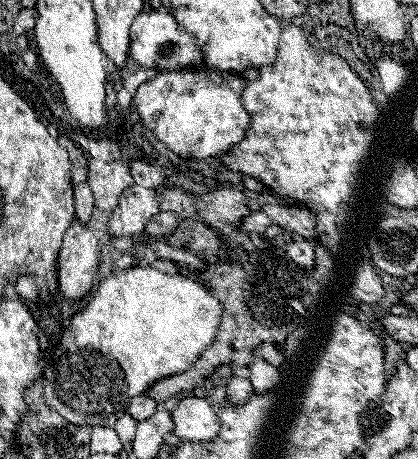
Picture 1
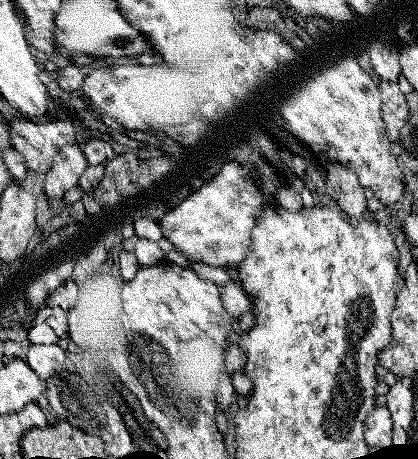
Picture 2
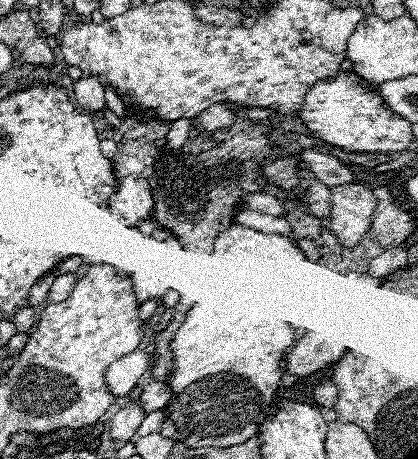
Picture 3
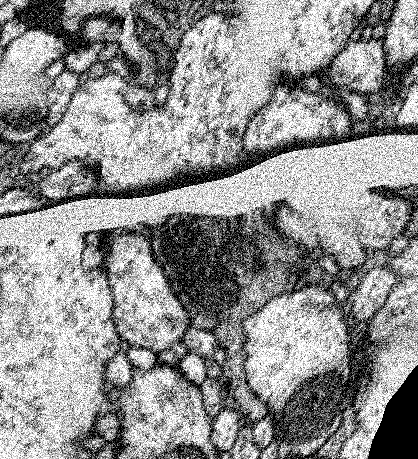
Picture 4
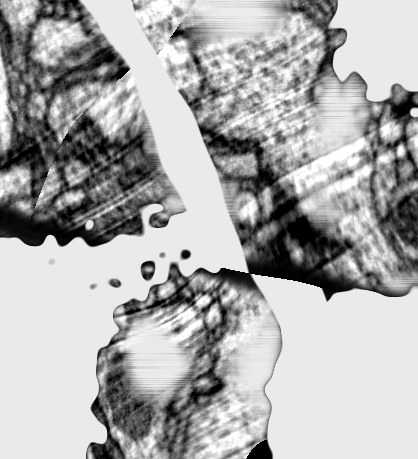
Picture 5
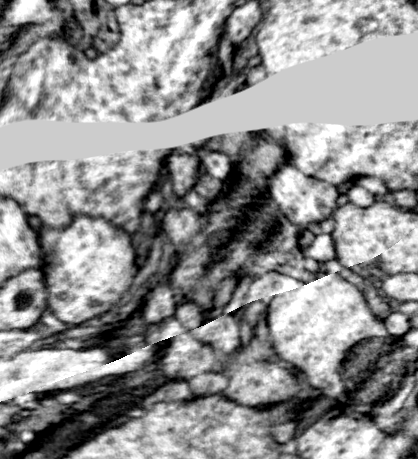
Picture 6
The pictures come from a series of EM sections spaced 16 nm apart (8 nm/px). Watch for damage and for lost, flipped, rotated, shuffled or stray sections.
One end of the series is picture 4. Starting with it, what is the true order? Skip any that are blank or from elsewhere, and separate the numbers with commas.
4, 5, 2, 1, 6, 3

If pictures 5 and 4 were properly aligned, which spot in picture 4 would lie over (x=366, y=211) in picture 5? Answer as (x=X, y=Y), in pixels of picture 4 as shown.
(x=66, y=127)

